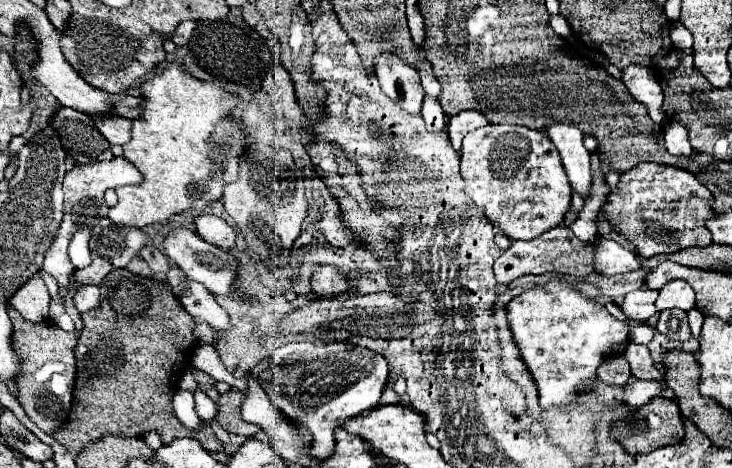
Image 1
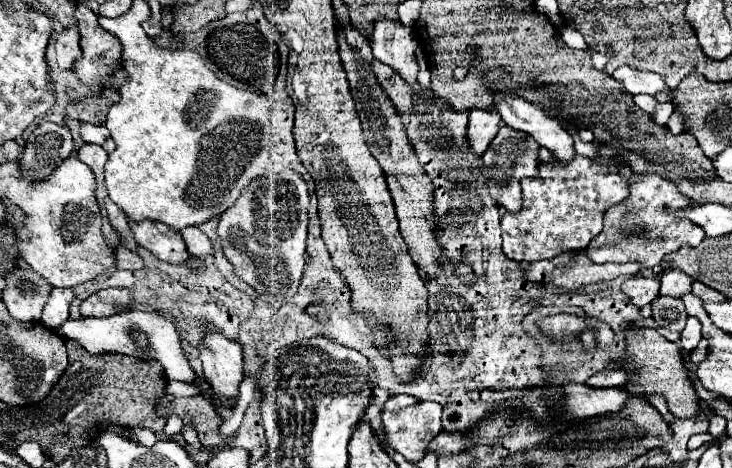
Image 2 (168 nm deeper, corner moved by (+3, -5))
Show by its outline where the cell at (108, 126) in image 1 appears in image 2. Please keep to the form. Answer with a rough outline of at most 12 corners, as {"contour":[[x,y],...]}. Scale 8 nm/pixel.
{"contour":[[81,125],[85,143],[103,145],[109,131],[105,125]]}

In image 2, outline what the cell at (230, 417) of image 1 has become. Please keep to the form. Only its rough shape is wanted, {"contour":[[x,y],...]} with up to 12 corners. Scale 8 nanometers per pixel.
{"contour":[[199,395],[159,397],[157,415],[177,413],[193,425],[201,445],[221,447],[235,439],[219,435],[223,419]]}

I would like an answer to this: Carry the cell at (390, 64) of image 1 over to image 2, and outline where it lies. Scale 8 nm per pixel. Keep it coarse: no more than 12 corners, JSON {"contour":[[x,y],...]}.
{"contour":[[379,19],[371,35],[373,55],[409,85],[417,81],[411,27]]}

